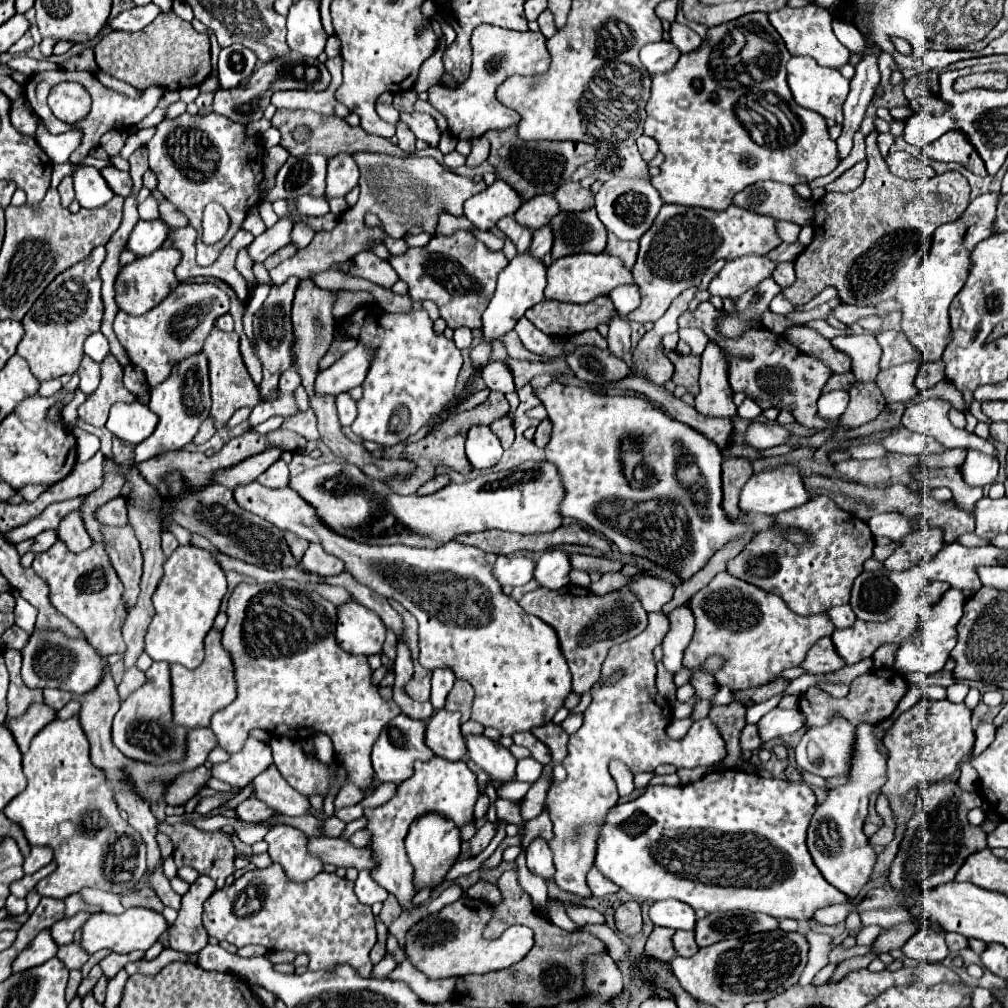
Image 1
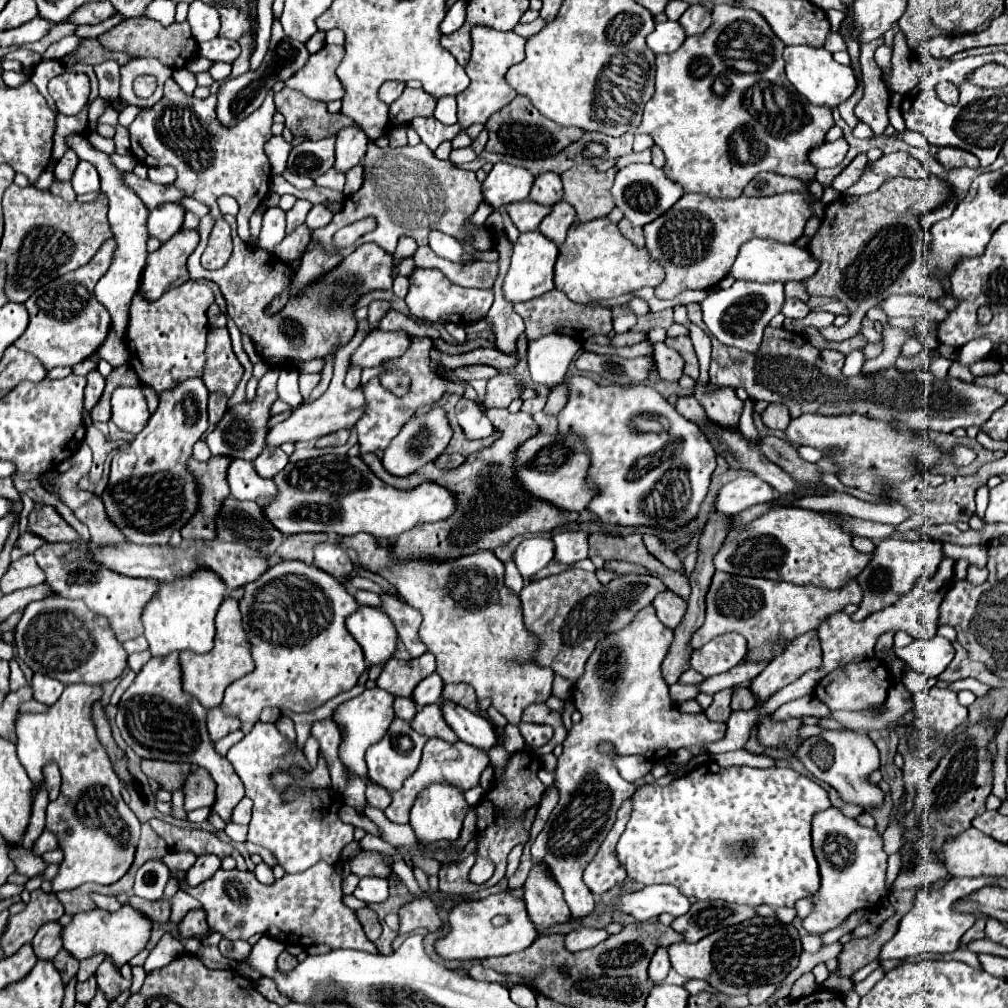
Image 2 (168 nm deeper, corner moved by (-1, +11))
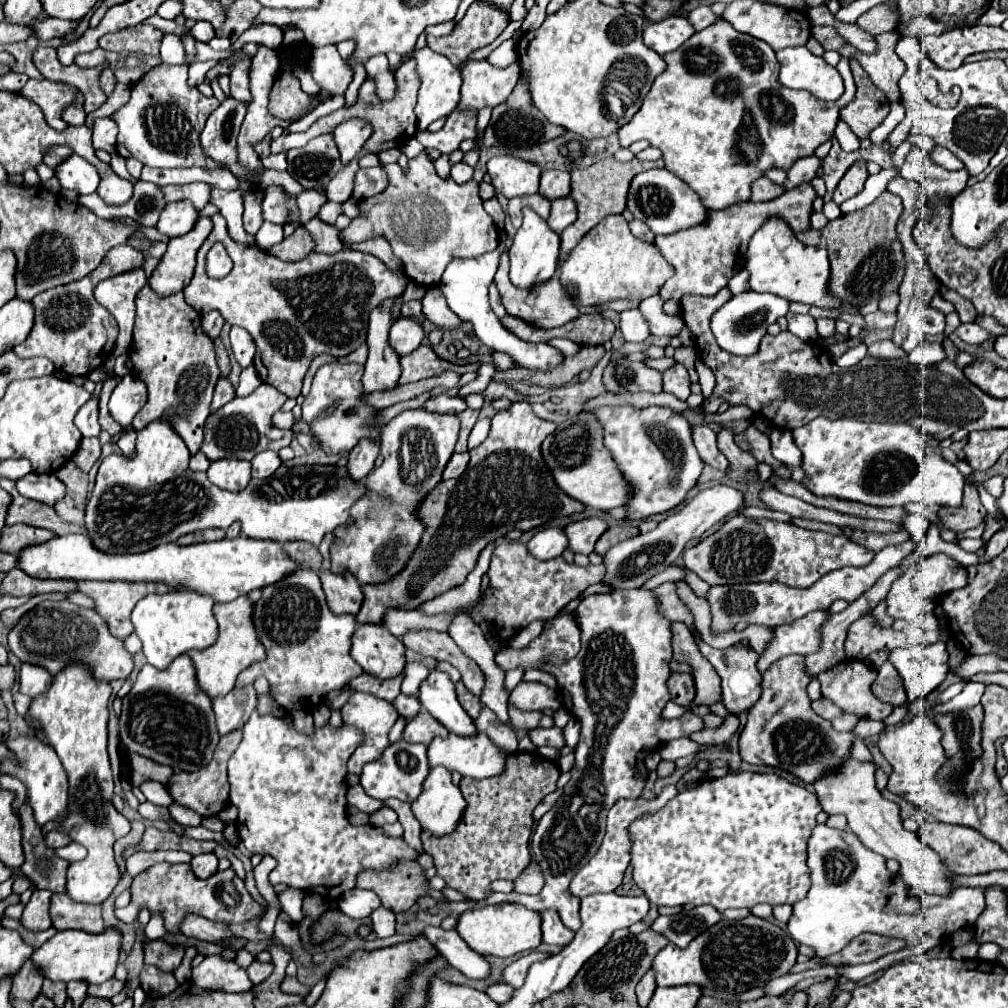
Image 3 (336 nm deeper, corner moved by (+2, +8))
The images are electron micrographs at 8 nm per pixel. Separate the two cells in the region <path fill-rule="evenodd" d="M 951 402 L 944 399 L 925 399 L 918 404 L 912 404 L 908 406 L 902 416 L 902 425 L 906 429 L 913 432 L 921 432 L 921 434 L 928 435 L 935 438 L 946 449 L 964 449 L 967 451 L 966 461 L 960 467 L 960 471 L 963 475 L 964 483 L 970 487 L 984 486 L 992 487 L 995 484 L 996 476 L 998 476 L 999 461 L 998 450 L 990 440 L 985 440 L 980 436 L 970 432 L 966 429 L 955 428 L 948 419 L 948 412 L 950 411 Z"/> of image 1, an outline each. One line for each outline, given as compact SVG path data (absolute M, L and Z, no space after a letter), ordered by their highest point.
M925 399L908 406L902 416L902 425L913 432L935 438L946 449L974 449L987 456L998 457L998 450L990 440L966 429L955 428L948 419L951 402L944 399Z
M969 449L966 461L960 467L964 483L970 487L992 487L998 476L999 461L997 457L981 454L977 450Z

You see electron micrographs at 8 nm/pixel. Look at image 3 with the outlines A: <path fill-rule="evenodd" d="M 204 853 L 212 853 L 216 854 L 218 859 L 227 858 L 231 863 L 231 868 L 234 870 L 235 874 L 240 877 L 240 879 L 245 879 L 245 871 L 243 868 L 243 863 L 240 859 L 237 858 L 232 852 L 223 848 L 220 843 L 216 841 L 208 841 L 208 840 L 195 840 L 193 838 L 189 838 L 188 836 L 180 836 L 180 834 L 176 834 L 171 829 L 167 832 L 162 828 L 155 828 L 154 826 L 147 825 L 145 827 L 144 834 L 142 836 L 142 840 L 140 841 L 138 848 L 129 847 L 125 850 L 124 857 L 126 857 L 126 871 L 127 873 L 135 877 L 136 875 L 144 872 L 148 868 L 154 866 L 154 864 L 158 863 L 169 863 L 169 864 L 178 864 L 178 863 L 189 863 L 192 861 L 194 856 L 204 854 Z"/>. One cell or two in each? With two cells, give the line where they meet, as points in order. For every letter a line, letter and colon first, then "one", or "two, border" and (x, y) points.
A: two, border (192, 857), (187, 851), (182, 850), (137, 849), (126, 858)

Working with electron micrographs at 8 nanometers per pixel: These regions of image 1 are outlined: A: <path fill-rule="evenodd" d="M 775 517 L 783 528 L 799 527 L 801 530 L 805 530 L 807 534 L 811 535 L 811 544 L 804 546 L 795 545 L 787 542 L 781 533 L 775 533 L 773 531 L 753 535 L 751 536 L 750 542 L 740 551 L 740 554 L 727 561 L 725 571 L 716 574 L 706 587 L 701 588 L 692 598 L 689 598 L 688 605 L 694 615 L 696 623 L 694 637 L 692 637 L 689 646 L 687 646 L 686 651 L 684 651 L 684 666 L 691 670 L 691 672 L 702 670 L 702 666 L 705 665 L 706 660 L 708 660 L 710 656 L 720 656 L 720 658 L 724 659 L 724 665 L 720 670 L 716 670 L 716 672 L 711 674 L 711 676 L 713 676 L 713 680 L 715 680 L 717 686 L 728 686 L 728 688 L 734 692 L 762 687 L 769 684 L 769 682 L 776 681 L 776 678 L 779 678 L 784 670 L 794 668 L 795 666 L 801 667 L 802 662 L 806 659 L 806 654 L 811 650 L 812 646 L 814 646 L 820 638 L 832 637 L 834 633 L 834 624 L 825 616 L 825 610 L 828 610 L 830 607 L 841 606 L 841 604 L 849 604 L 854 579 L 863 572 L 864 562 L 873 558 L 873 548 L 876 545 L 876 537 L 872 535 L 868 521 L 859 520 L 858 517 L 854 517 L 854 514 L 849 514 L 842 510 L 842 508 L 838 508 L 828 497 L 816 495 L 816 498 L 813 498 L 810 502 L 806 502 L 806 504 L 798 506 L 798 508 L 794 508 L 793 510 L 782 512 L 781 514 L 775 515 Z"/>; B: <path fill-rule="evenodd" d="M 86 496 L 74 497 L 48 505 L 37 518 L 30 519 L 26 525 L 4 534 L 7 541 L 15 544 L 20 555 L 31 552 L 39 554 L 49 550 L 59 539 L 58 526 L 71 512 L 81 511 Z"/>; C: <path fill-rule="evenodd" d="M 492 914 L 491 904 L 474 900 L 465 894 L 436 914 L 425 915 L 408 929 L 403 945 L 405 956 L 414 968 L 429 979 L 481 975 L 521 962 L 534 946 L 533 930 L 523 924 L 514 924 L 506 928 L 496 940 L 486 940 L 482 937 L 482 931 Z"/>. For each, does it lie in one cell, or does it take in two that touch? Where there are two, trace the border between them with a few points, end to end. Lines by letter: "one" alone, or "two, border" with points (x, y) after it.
A: two, border (725, 571), (765, 591), (775, 593), (799, 615), (824, 613)
B: two, border (56, 529), (45, 529), (36, 536), (19, 541), (15, 545)
C: one

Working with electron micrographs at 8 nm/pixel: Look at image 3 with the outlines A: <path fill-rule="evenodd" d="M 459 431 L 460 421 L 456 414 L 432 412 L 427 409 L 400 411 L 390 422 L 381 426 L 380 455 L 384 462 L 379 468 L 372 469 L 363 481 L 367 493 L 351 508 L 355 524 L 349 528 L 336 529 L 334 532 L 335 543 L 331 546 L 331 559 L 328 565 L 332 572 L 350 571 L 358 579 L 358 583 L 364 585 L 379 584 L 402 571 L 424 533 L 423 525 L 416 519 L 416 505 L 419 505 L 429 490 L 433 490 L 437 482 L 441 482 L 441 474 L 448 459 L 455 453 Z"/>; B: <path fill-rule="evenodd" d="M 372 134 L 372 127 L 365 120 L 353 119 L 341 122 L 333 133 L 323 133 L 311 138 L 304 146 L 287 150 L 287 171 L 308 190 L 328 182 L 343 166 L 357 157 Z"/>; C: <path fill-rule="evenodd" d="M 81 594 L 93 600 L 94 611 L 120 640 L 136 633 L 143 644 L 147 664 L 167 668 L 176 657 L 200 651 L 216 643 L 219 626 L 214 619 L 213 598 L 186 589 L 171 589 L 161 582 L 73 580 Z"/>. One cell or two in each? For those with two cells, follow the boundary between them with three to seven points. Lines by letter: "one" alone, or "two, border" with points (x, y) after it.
A: one
B: two, border (333, 133), (333, 140), (340, 156), (340, 162), (343, 165)
C: two, border (170, 589), (163, 593), (149, 593), (133, 607), (130, 613), (130, 621), (134, 631)

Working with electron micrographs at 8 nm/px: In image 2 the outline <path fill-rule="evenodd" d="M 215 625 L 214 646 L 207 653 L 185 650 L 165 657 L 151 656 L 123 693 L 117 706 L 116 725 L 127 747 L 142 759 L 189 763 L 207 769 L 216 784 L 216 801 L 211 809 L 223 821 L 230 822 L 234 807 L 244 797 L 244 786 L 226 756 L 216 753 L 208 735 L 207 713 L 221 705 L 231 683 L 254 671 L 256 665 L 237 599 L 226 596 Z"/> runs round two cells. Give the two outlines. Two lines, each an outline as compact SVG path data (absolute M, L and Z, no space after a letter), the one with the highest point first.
M226 596L226 599L219 606L215 625L216 634L211 651L198 654L185 650L179 654L183 689L191 697L197 699L207 710L220 706L227 687L239 677L244 677L254 671L256 666L255 660L251 656L249 638L242 625L242 616L237 599Z
M179 654L151 656L143 665L118 703L116 725L127 747L142 759L189 763L207 769L216 784L216 801L211 809L223 821L230 822L234 807L244 797L243 782L226 756L214 749L207 730L208 710L184 691Z

